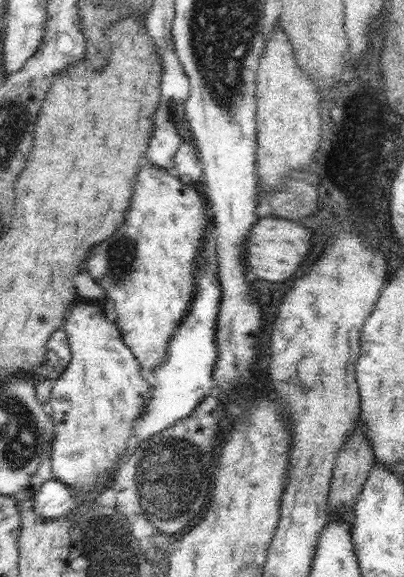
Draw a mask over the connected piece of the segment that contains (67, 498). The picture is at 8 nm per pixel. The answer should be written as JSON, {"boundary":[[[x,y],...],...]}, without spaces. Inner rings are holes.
{"boundary":[[[58,478],[49,479],[34,495],[34,512],[38,516],[61,518],[72,512],[78,503],[88,501],[88,496],[78,496],[72,486],[64,484]]]}

